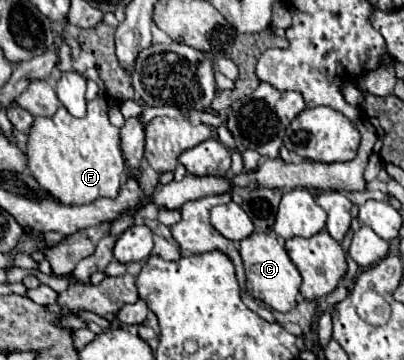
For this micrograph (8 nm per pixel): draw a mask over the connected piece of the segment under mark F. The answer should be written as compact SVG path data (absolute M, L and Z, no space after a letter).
M95 98L87 102L87 116L73 118L63 106L49 118L35 118L35 124L29 132L27 160L33 178L45 188L51 196L57 196L61 204L89 204L97 198L113 198L121 190L121 178L125 172L125 160L119 148L119 128L109 122L107 102Z

